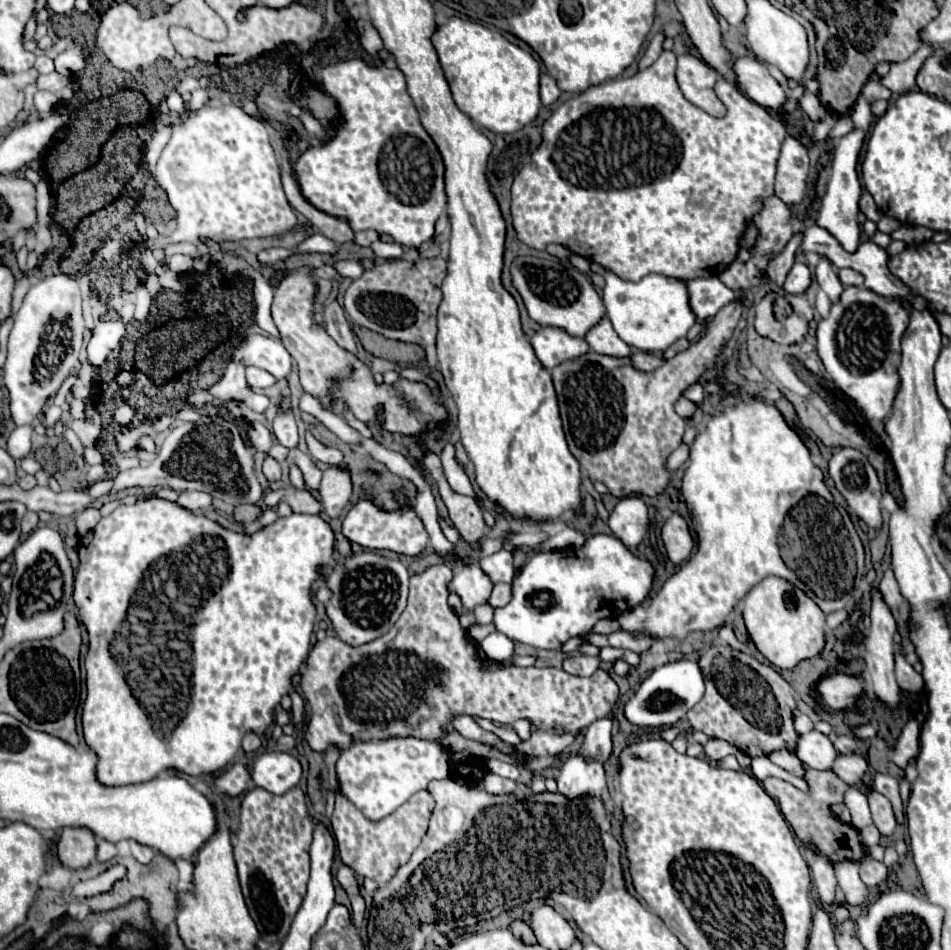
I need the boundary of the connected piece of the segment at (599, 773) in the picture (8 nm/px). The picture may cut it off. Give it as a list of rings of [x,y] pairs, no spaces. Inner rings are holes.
[[[571,755],[557,777],[559,793],[567,799],[603,797],[607,793],[605,771],[601,763],[587,763],[581,755]]]

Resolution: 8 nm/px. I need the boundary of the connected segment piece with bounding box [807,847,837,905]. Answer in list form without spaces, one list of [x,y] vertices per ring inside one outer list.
[[[815,847],[807,849],[809,857],[811,857],[811,873],[813,873],[813,881],[817,887],[817,893],[821,897],[823,903],[831,905],[835,899],[835,891],[837,891],[837,879],[833,873],[833,865],[815,851]]]

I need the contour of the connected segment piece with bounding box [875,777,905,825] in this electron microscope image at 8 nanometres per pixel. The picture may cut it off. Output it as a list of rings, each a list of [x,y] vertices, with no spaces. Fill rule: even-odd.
[[[875,779],[875,789],[885,795],[891,805],[893,805],[893,811],[895,811],[895,819],[897,823],[905,823],[905,813],[903,813],[903,801],[899,797],[899,779]]]

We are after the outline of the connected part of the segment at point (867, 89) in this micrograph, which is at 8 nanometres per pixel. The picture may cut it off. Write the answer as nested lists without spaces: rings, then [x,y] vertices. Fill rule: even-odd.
[[[869,80],[865,84],[862,89],[862,94],[870,104],[879,99],[890,101],[892,97],[892,93],[889,89],[881,85],[879,82],[873,80]]]

